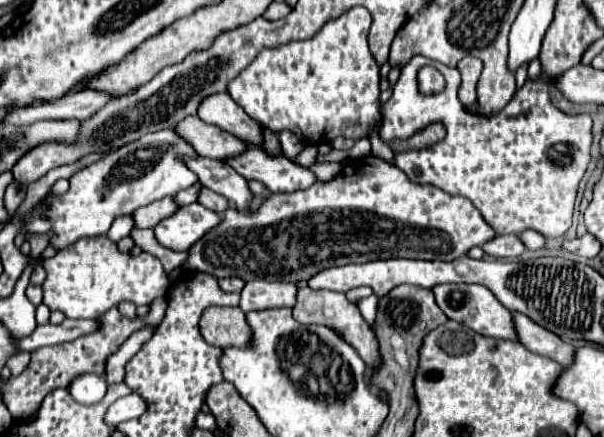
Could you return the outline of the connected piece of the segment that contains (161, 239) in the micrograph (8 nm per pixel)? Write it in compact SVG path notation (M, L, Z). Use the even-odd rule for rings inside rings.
M198 202L182 206L170 218L164 218L156 228L154 236L160 246L170 250L190 250L208 230L220 222L220 216Z

